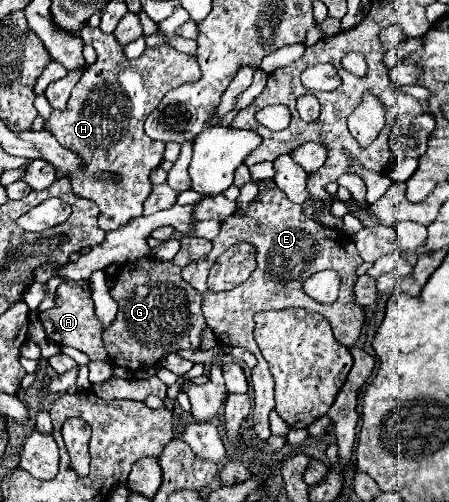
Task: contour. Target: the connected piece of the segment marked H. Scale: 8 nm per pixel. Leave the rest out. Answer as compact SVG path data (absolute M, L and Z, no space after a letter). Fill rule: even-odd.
M84 27L80 37L96 49L98 61L88 67L74 85L66 111L52 111L46 129L62 147L76 151L90 167L88 175L62 175L62 171L58 171L58 177L70 177L74 193L100 207L100 227L114 231L142 215L142 203L152 193L150 173L164 161L166 143L152 141L144 133L146 117L168 91L200 77L200 65L194 55L180 53L172 47L146 49L138 59L128 59L116 37L112 33L104 35L98 27ZM98 171L112 171L120 181L112 185L102 183L96 179Z

